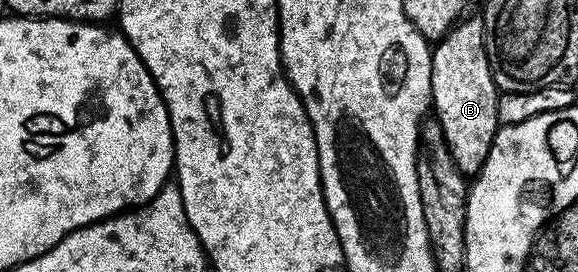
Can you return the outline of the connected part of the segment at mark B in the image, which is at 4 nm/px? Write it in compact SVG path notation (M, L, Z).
M479 16L470 17L461 20L447 35L435 42L432 49L431 108L434 110L435 120L439 121L442 127L442 135L446 135L446 147L450 147L450 155L454 155L454 163L458 171L466 175L475 175L480 172L480 168L484 166L490 155L490 147L496 138L500 120L496 102L498 90L484 50L484 22Z

